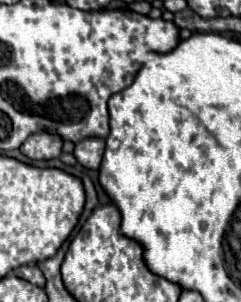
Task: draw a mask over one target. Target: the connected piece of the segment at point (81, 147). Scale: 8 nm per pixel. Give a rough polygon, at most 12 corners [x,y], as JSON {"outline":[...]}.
{"outline":[[86,138],[76,144],[74,156],[82,166],[98,170],[106,142]]}

